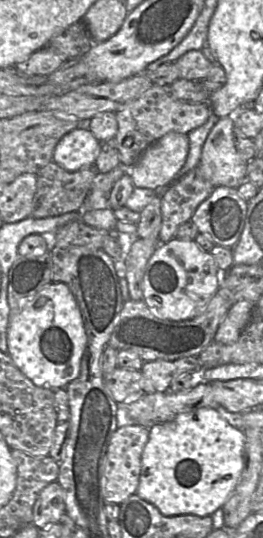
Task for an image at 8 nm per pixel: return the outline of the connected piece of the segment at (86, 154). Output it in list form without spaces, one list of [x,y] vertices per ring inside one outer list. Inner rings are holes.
[[[85,126],[65,134],[55,146],[52,161],[69,172],[94,167],[100,149],[100,142]]]

